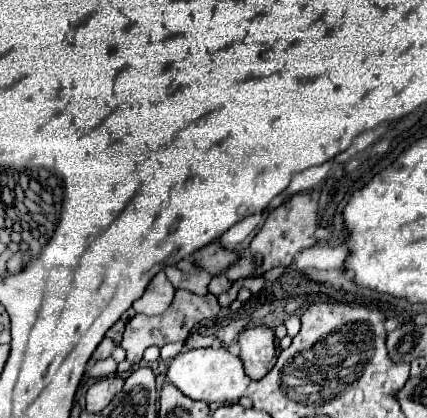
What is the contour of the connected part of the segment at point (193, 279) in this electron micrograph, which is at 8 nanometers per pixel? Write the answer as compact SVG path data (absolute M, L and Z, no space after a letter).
M167 267L165 273L167 273L167 279L173 283L175 289L189 289L195 293L207 293L207 285L213 279L209 273L203 273L203 271L183 273L177 267Z

